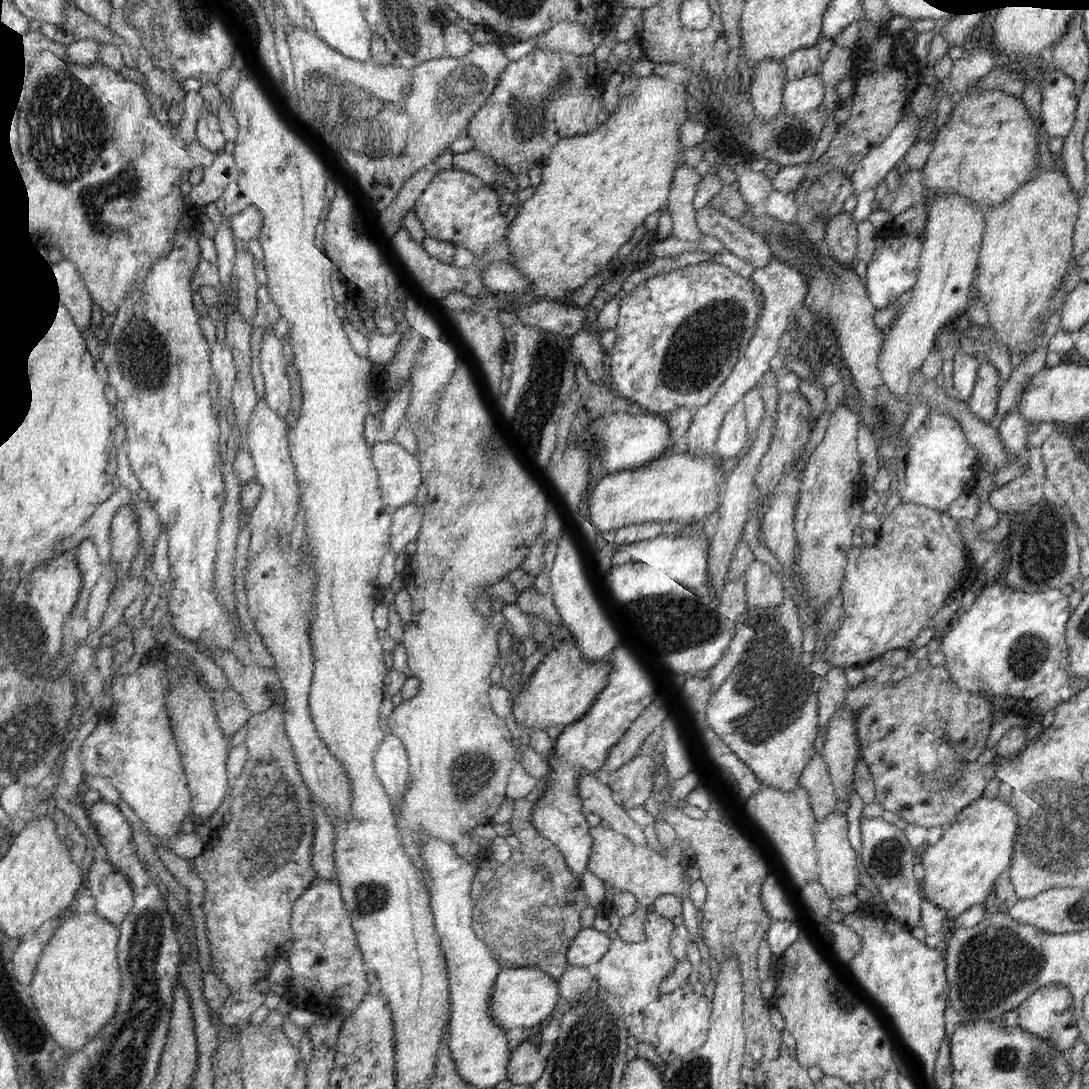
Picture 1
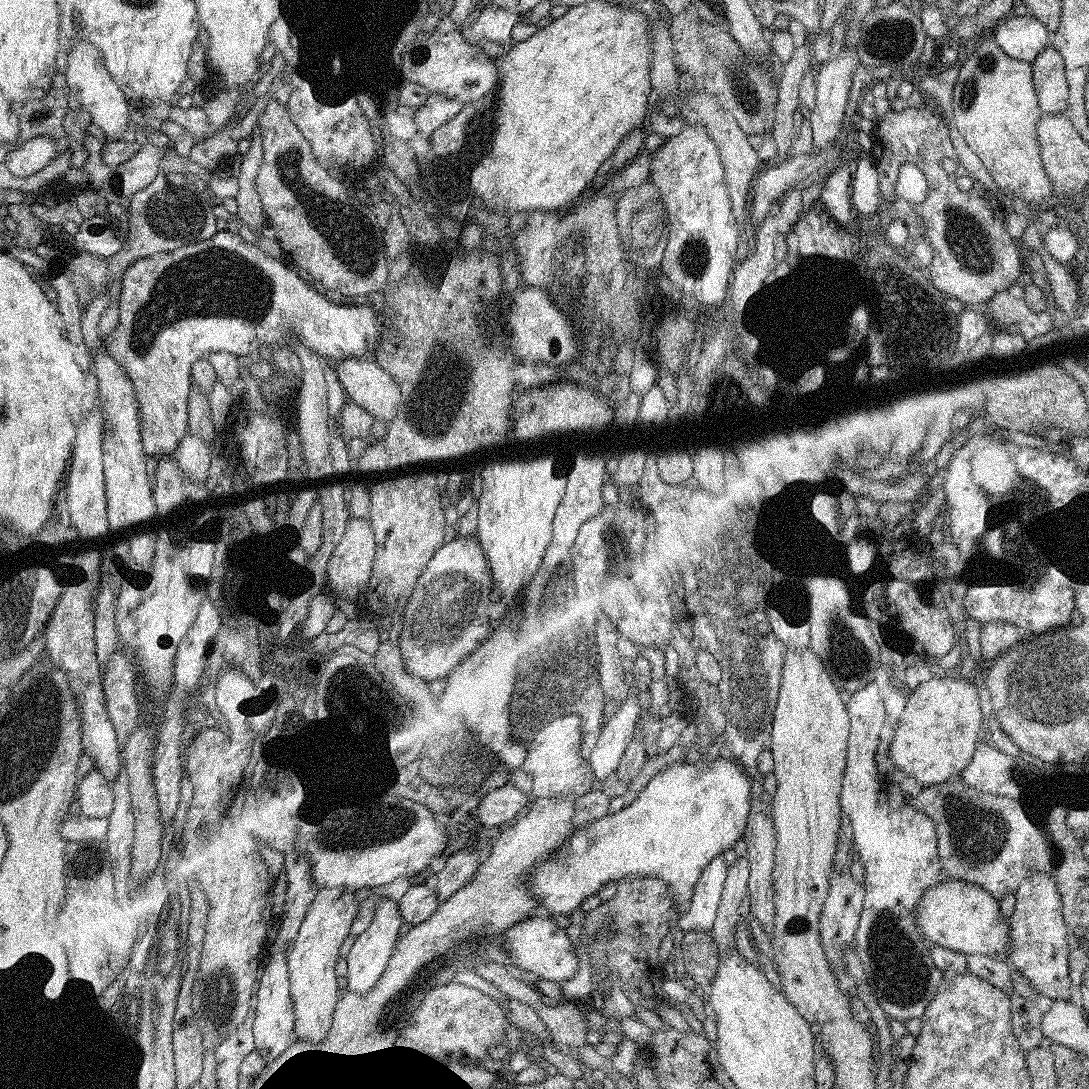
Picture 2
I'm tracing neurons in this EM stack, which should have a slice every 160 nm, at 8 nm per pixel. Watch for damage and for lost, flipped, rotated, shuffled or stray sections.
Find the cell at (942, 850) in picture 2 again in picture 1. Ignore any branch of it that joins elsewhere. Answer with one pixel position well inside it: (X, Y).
(991, 969)

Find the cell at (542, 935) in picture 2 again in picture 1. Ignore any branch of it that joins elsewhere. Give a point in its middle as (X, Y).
(644, 1088)

